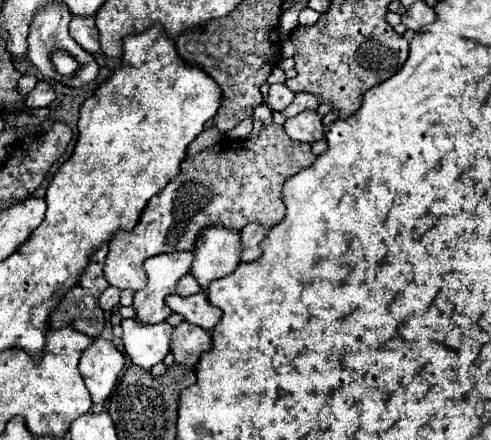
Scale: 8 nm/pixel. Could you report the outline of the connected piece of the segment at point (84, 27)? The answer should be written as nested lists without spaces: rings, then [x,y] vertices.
[[[74,16],[72,22],[70,22],[70,36],[90,54],[96,54],[100,52],[100,46],[98,46],[98,28],[94,24],[94,16],[90,18],[80,18],[80,16]]]

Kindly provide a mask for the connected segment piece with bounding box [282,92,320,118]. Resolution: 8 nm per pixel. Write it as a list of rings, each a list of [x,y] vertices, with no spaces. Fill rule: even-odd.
[[[298,92],[296,96],[294,96],[294,100],[292,100],[292,104],[282,112],[286,118],[292,118],[292,116],[296,116],[296,114],[300,114],[300,112],[304,112],[304,110],[316,110],[320,106],[320,100],[316,100],[316,96],[312,96],[312,94],[304,94],[304,92]]]

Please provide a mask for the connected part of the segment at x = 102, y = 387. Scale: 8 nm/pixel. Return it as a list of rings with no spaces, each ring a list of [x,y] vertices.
[[[96,338],[80,358],[80,374],[92,396],[94,406],[102,406],[112,394],[124,368],[124,354],[104,338]]]

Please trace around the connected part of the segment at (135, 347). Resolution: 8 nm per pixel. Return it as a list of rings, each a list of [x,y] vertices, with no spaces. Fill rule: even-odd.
[[[132,318],[120,322],[124,328],[124,348],[132,358],[132,364],[138,364],[144,370],[150,370],[154,364],[162,362],[170,352],[170,340],[174,326],[168,322],[158,324],[136,324]]]

